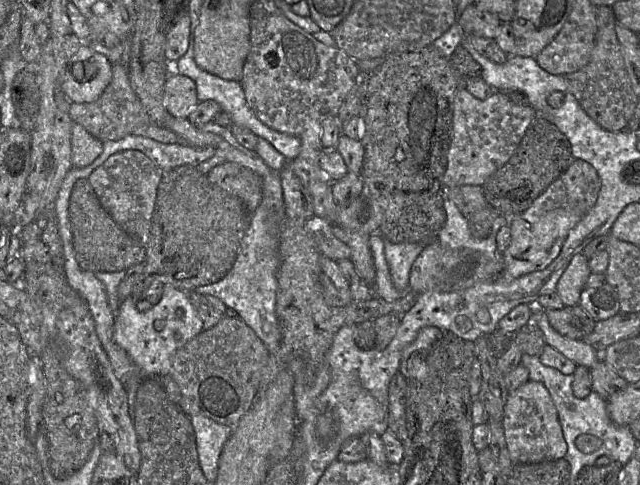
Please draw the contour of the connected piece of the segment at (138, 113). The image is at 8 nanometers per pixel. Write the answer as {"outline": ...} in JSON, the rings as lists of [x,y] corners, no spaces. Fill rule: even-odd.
{"outline":[[[122,64],[112,65],[112,81],[99,99],[91,103],[72,102],[69,107],[69,115],[73,123],[83,126],[91,135],[103,143],[133,135],[134,129],[140,126],[156,124],[134,92],[127,68]]]}

